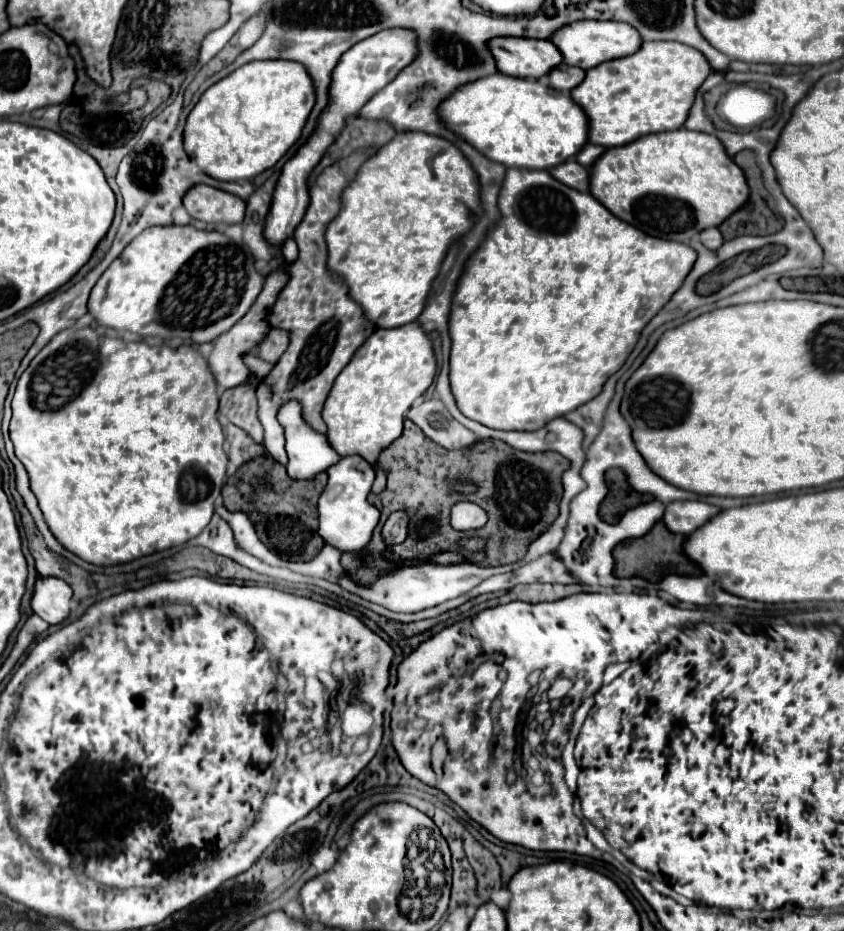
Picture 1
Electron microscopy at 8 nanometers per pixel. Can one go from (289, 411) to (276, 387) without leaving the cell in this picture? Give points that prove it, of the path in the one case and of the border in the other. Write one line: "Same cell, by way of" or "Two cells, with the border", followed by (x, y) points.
Two cells, with the border (285, 465), (287, 464), (285, 432), (276, 418), (278, 408), (284, 402), (296, 399), (302, 405), (304, 420), (314, 430), (322, 434), (326, 433)

